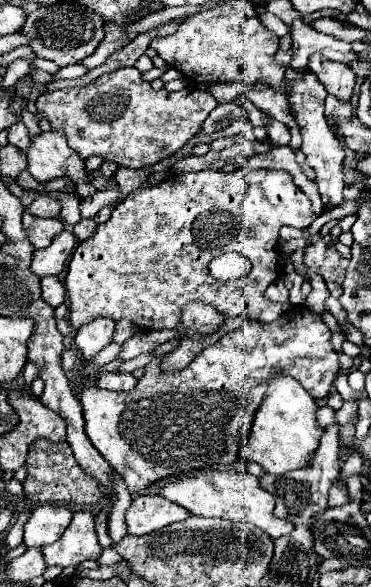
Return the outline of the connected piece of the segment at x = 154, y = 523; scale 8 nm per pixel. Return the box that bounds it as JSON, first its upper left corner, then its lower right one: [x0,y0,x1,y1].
[125,495,189,537]

